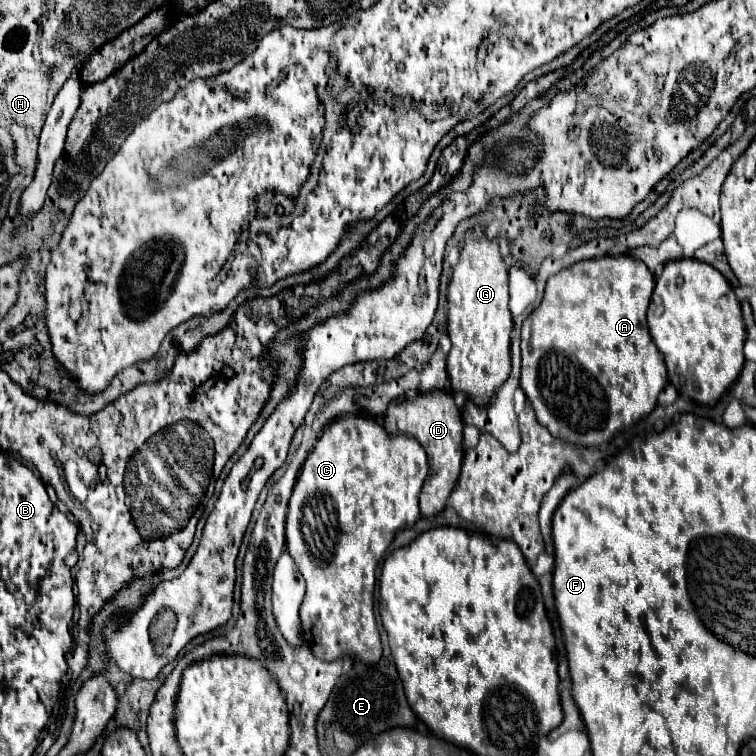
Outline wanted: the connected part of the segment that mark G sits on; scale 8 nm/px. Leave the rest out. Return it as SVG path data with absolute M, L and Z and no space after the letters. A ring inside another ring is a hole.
M467 232L465 246L461 250L461 258L457 266L453 268L453 280L449 284L447 292L447 336L451 340L451 352L447 354L447 374L451 382L451 390L459 390L467 394L469 400L473 400L477 406L483 406L483 402L491 400L491 394L507 380L507 374L511 370L511 312L509 312L509 282L507 282L507 264L503 262L499 254L499 246L487 238L473 238L473 232Z

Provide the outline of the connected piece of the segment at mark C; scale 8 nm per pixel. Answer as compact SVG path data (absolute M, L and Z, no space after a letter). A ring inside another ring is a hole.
M353 414L349 418L331 422L325 428L323 436L317 440L317 444L311 450L311 454L307 456L307 460L305 460L305 464L301 468L301 474L297 478L297 484L293 488L293 494L289 498L289 512L287 512L287 524L285 524L285 546L287 546L287 552L291 552L291 558L295 558L295 566L299 568L301 576L307 582L307 592L305 592L305 598L301 602L303 640L319 660L331 662L331 660L339 660L343 656L349 656L349 658L361 660L365 664L379 662L379 658L381 658L381 638L379 638L379 630L377 630L377 622L375 622L375 610L373 610L375 570L377 570L377 564L379 564L381 556L385 554L385 550L393 542L395 534L399 530L403 530L403 528L411 528L415 524L415 520L419 518L419 492L421 492L423 480L427 476L427 470L429 470L429 466L427 466L425 450L415 438L409 438L405 434L389 436L385 432L385 428L377 420L373 420L369 416L363 416L363 414Z

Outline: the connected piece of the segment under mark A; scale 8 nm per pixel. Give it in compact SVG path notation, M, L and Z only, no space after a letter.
M601 256L601 258L579 260L579 262L563 268L563 270L559 270L557 274L553 274L547 280L545 296L543 296L541 304L527 316L527 320L523 322L523 328L521 328L521 356L523 356L521 388L525 390L529 402L533 404L539 422L543 426L547 426L547 430L551 430L551 434L555 434L555 438L563 438L565 442L581 446L581 448L597 448L601 444L611 442L613 436L617 432L621 432L623 428L635 424L637 420L641 420L643 416L653 412L653 408L657 404L657 396L665 388L665 382L667 382L667 370L665 370L663 356L659 354L657 346L653 344L653 340L649 336L647 318L645 318L647 306L651 302L653 288L655 288L653 274L647 270L647 266L643 266L643 262L639 262L631 256Z

